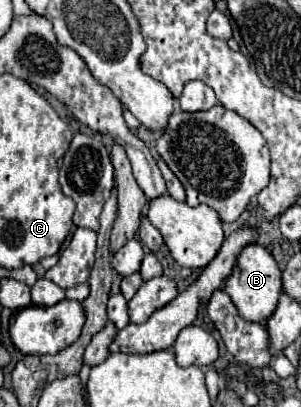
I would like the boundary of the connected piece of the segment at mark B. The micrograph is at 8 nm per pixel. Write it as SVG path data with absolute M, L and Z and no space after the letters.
M256 242L246 244L236 258L232 274L224 280L222 290L238 306L238 312L242 314L242 318L246 318L250 322L264 322L266 318L270 318L270 314L274 314L278 298L282 294L282 272L278 268L272 252L268 252L264 246L260 246Z

